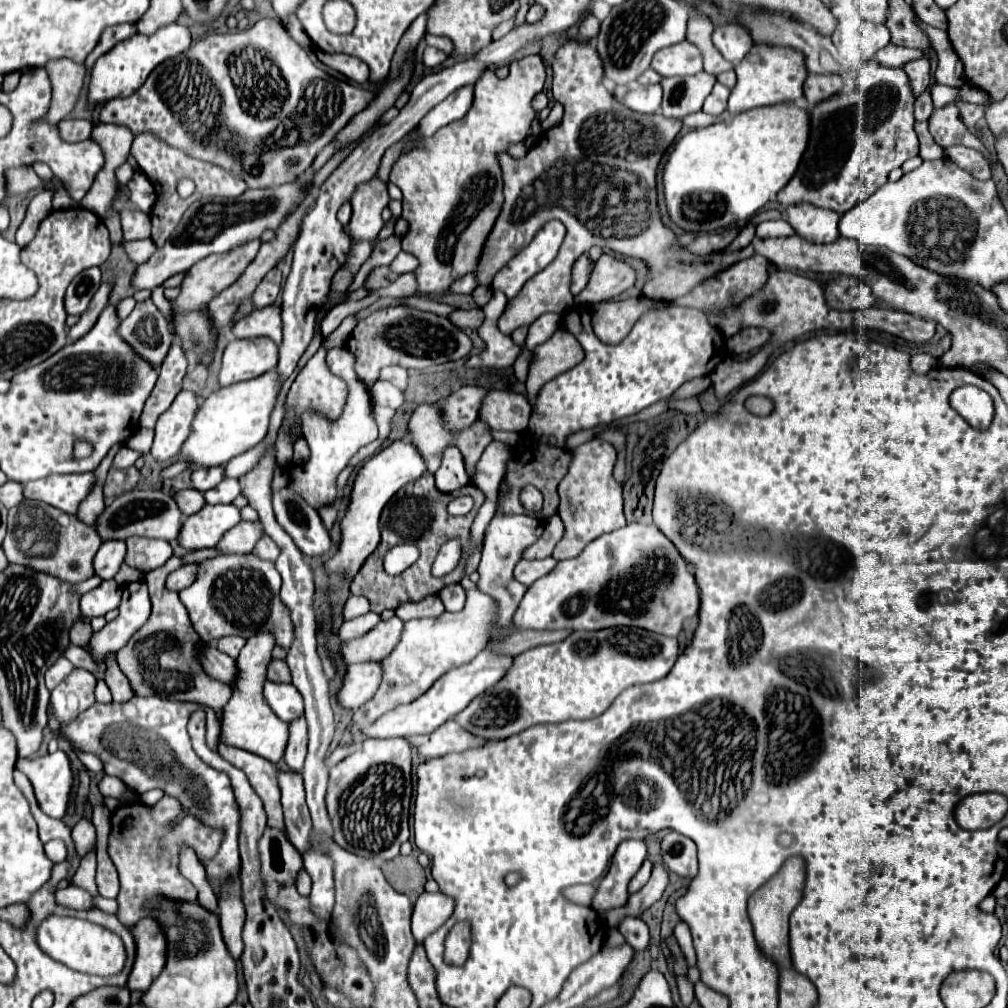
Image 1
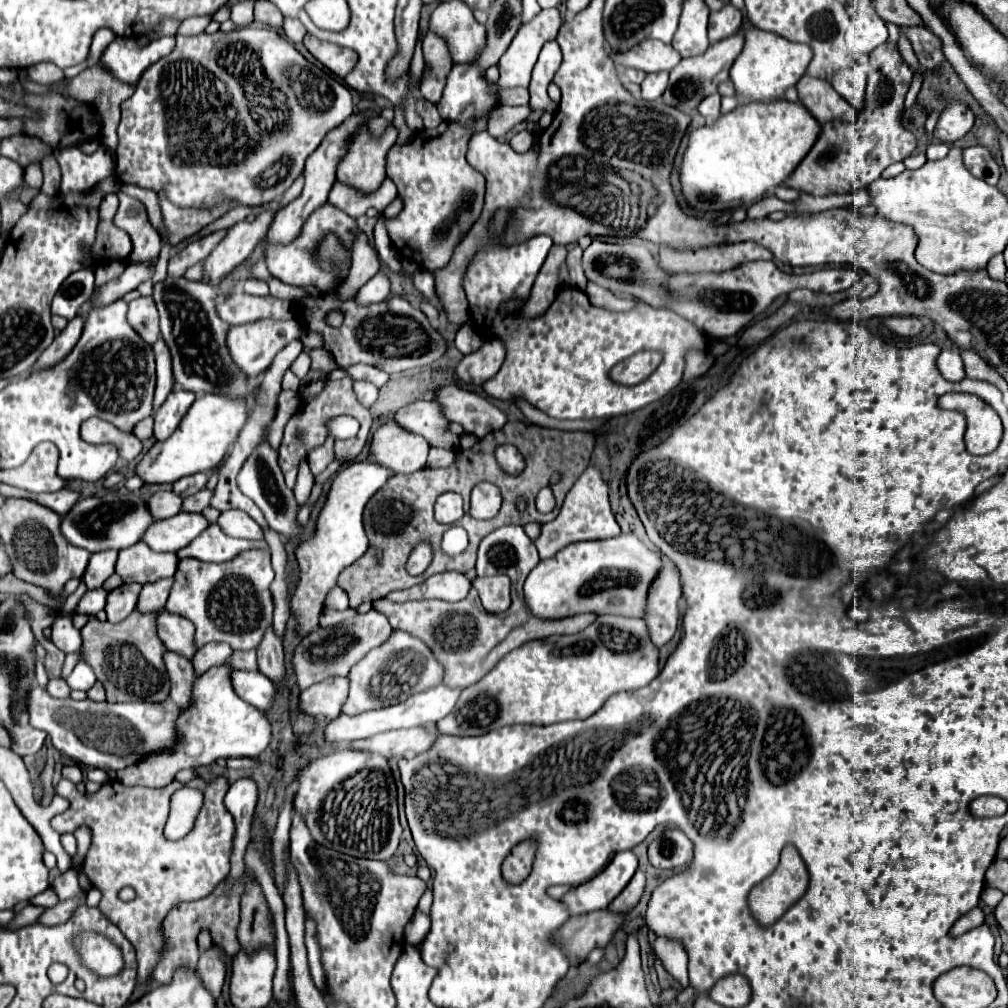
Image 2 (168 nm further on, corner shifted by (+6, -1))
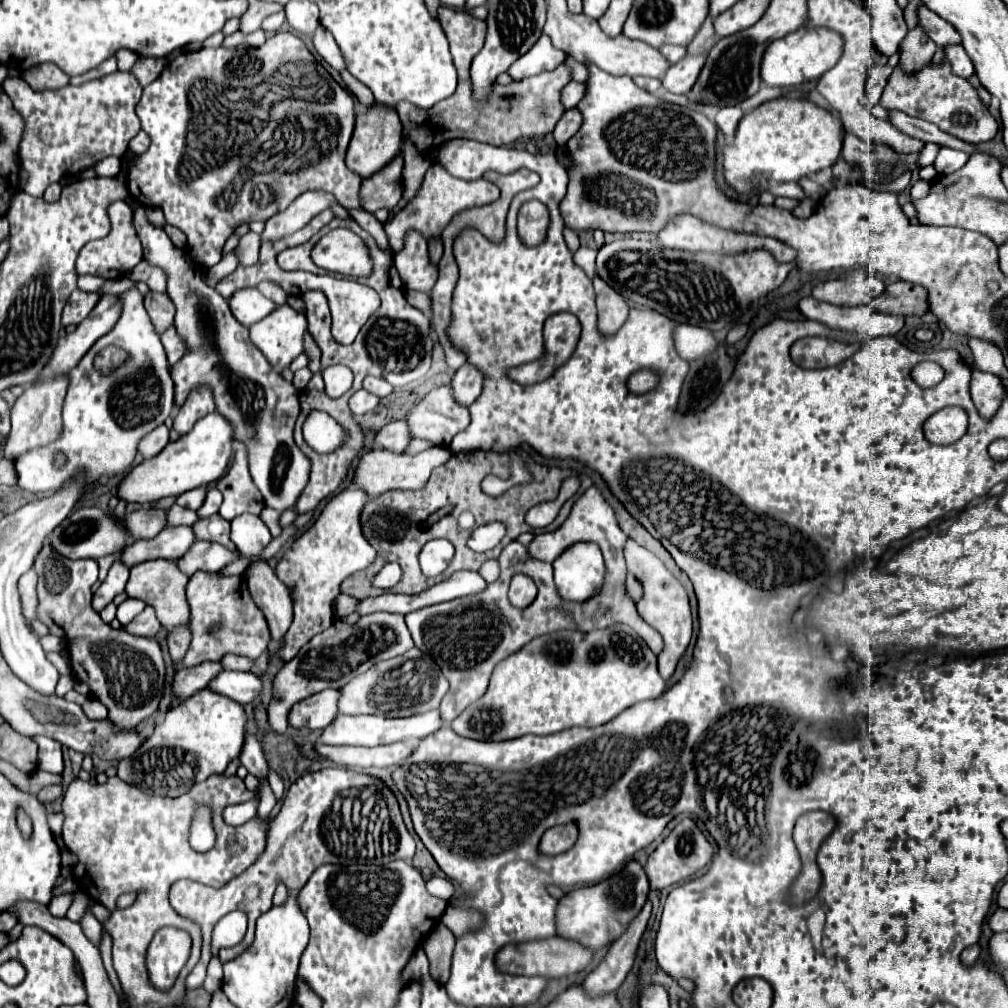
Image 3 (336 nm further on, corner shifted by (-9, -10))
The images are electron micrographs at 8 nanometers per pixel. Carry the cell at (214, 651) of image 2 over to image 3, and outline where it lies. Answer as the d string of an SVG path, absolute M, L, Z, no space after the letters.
M203 662L195 668L183 668L175 674L173 682L173 692L177 694L179 700L189 698L191 694L207 688L207 684L217 678L223 672L221 662Z

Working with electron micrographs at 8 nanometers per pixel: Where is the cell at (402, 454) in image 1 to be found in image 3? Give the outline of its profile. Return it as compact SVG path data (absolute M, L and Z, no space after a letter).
M355 484L333 496L315 524L293 542L283 560L277 564L275 572L283 584L293 588L295 602L295 618L287 632L287 640L279 650L279 656L285 662L295 658L315 634L327 630L333 624L331 604L339 596L341 582L375 562L377 550L367 542L361 530L361 512L367 502L367 492Z

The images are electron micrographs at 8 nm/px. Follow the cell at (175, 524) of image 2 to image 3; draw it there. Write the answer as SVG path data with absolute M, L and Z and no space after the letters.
M167 526L151 540L135 540L131 548L123 554L123 562L127 566L135 566L145 560L179 560L183 554L191 550L191 546L197 542L195 532L191 526Z

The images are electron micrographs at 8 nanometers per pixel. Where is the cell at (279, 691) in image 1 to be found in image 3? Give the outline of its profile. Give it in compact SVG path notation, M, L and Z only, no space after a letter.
M223 672L215 682L209 686L211 690L239 702L239 704L253 704L261 698L263 680L253 672Z

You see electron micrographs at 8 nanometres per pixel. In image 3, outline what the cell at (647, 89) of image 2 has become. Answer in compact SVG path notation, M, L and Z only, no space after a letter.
M685 56L683 60L679 60L677 64L673 64L665 78L663 78L663 86L673 92L673 94L687 94L687 90L691 90L691 86L695 84L695 78L699 76L699 70L703 68L705 58L691 58Z

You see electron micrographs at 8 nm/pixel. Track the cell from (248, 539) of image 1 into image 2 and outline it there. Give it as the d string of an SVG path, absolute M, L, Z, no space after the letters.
M214 523L208 529L204 529L204 533L200 533L200 537L196 537L196 541L192 541L192 545L186 545L176 555L180 559L194 557L194 559L200 559L200 561L224 563L224 561L230 561L232 557L236 557L238 553L242 553L246 549L256 549L256 547L262 547L260 541L248 541L248 539L228 537Z

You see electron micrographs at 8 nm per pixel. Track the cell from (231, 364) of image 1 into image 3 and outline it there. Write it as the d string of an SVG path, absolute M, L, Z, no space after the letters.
M283 304L275 310L275 314L269 314L263 322L257 322L255 326L249 328L251 334L251 342L263 352L263 356L267 358L267 362L281 372L283 368L287 368L301 352L303 352L303 340L305 340L305 332L307 332L307 318L303 312L293 310L291 306Z

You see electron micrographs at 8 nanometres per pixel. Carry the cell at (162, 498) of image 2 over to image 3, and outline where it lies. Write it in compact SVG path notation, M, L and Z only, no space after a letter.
M161 508L135 510L127 516L127 524L131 526L131 534L135 534L135 540L155 538L167 526L167 510Z

